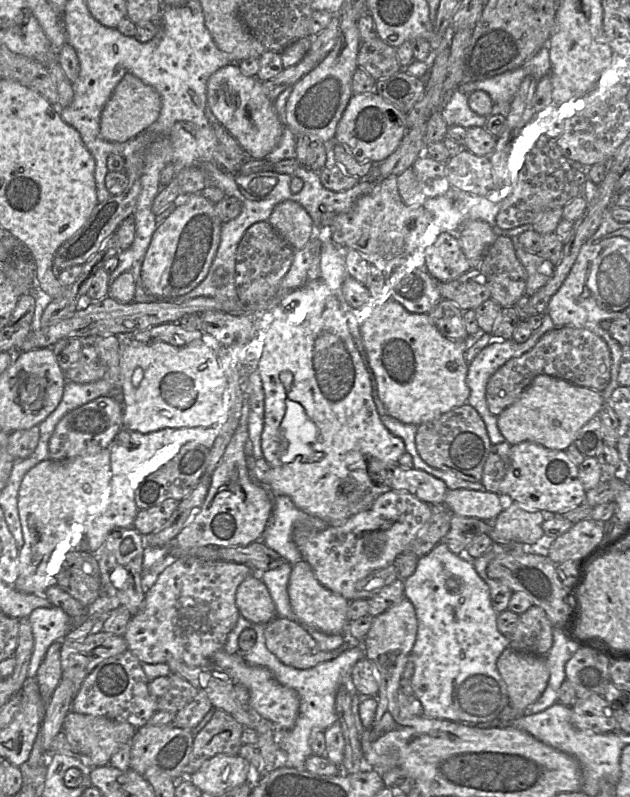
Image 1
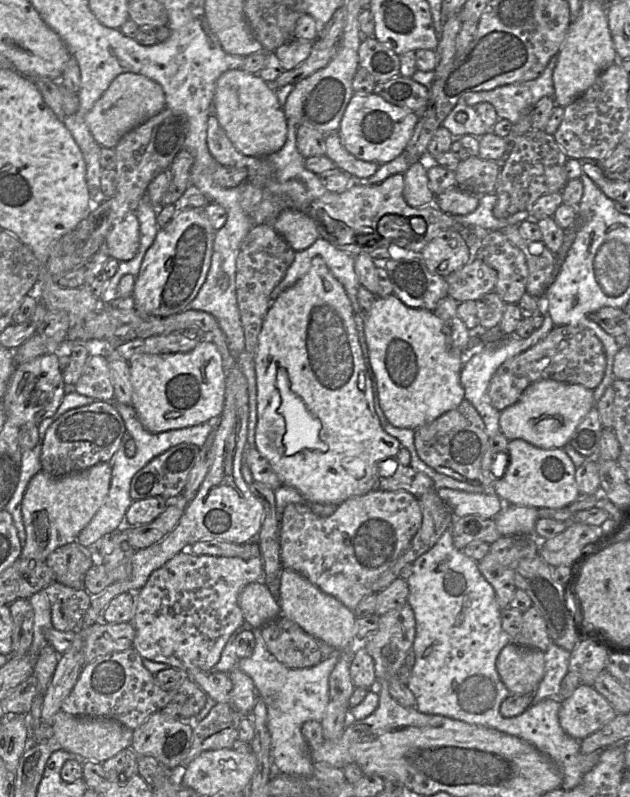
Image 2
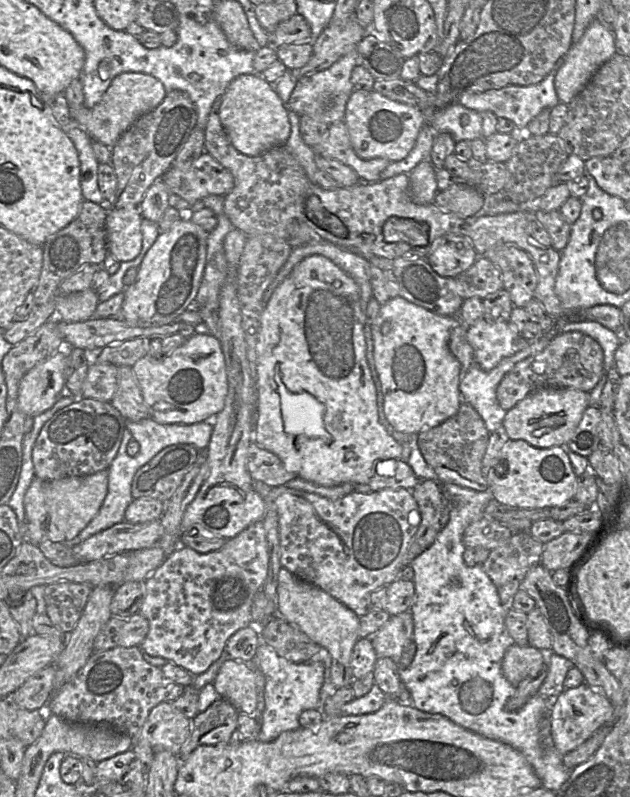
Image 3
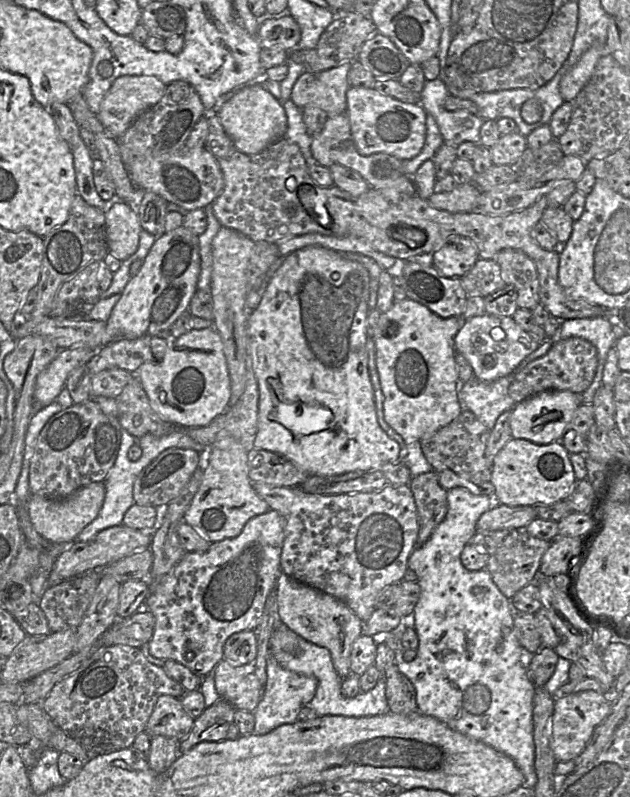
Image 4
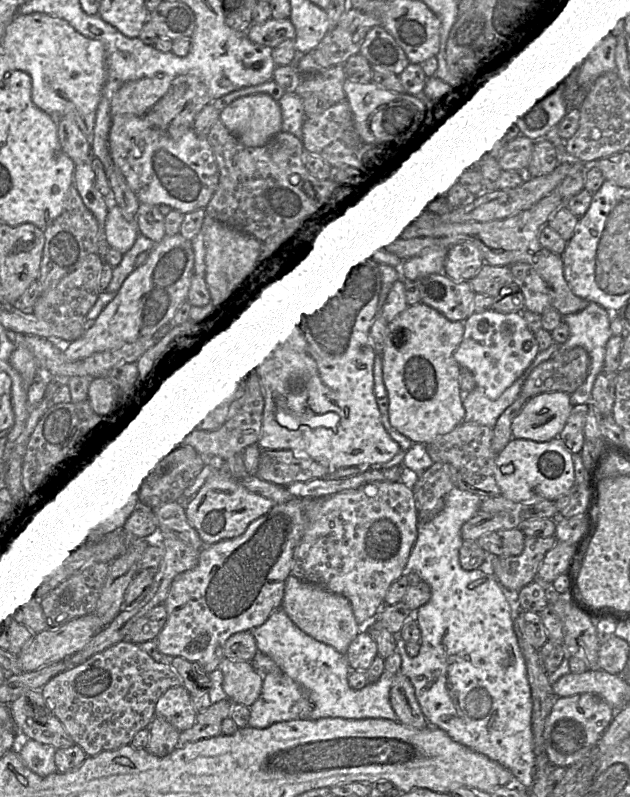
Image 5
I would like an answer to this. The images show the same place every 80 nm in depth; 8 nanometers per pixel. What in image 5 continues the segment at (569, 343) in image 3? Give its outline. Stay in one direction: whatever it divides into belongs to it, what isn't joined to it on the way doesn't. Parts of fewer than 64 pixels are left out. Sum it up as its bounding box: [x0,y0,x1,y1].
[520,346,590,399]

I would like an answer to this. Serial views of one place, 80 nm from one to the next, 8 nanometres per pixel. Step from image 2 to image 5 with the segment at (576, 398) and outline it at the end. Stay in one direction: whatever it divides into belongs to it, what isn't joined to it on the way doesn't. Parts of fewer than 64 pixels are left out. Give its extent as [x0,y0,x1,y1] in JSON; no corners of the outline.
[512,392,572,442]

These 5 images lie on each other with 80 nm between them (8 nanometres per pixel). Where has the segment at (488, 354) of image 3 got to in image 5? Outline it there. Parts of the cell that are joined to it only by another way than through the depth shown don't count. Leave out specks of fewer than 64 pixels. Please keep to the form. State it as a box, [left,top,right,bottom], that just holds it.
[454,308,539,400]

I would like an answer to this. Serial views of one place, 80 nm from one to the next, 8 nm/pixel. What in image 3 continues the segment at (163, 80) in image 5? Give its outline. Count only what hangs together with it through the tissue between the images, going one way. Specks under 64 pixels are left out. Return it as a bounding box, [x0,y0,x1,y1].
[70,72,166,148]

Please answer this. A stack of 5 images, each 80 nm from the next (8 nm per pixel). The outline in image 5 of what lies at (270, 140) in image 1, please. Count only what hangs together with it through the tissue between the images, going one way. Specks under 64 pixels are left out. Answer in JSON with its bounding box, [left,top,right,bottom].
[219,93,282,147]

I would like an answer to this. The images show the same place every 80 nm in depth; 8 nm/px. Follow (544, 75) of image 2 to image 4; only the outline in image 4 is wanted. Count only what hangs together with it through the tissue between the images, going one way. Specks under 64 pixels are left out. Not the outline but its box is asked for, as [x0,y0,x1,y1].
[467,61,570,137]

